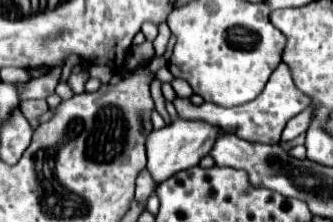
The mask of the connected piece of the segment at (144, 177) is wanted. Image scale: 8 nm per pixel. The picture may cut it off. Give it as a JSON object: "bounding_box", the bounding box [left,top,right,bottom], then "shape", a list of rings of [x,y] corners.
{"bounding_box":[137,170,155,204],"shape":[[[143,170],[143,172],[139,174],[139,192],[137,192],[137,200],[139,200],[141,204],[145,204],[147,198],[149,198],[149,194],[153,192],[153,188],[155,188],[155,182],[151,180],[149,172]]]}

